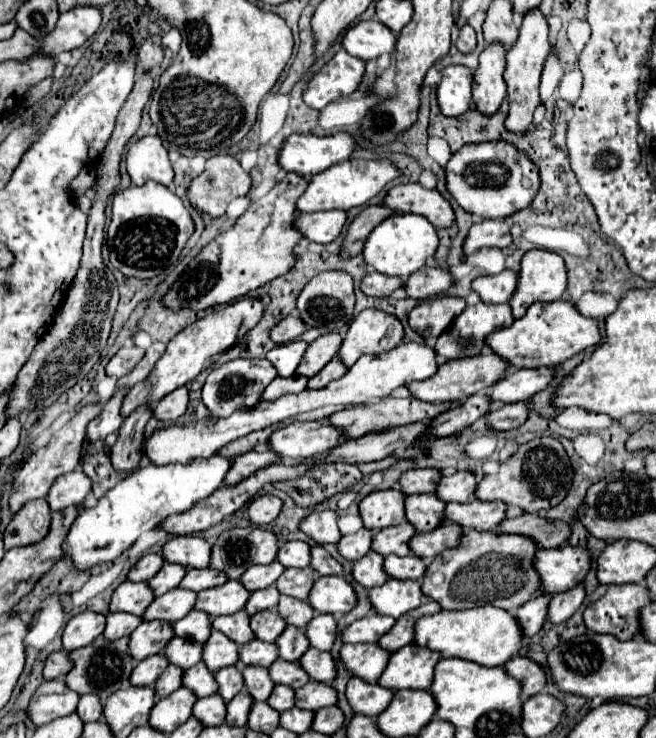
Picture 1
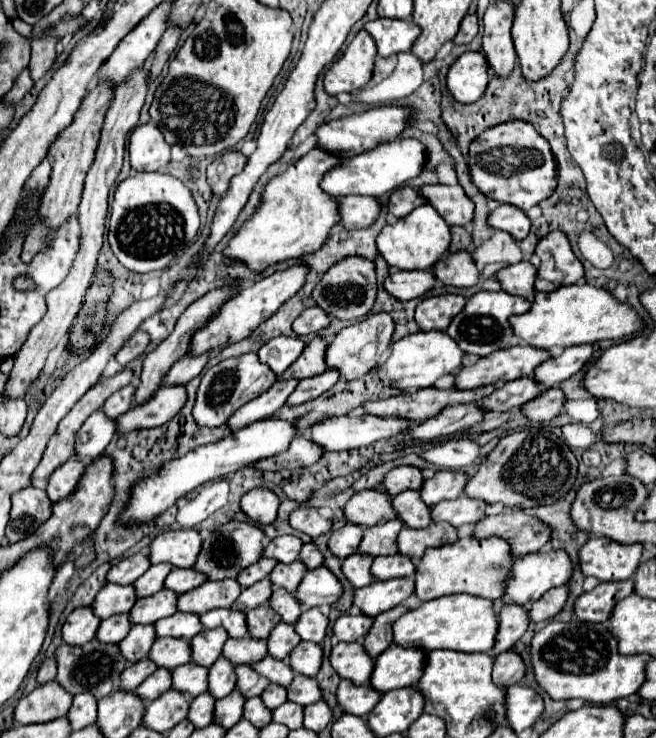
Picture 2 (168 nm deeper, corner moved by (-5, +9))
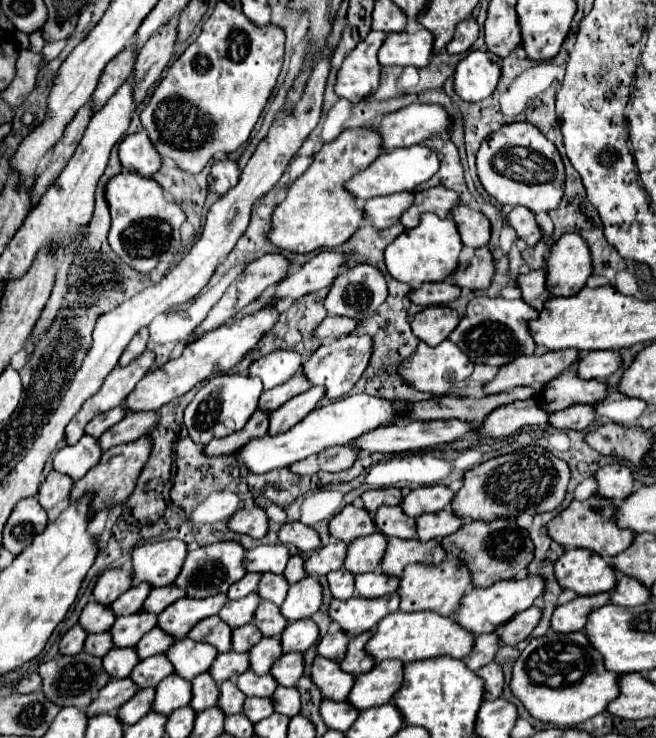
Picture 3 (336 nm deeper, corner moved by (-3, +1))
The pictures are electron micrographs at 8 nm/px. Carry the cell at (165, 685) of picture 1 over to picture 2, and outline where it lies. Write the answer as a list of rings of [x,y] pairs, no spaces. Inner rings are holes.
[[[156,669],[138,689],[136,695],[142,701],[154,701],[156,697],[160,697],[164,691],[168,691],[172,687],[172,675],[168,669]]]

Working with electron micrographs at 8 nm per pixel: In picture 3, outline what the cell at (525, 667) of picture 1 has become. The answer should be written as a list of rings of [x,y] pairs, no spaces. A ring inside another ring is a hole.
[[[492,661],[490,665],[484,665],[478,675],[484,679],[484,699],[486,701],[494,701],[502,695],[504,691],[504,671],[502,671],[502,665],[498,661]]]

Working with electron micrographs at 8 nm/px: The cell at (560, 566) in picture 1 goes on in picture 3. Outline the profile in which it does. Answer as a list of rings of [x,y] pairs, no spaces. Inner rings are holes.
[[[526,575],[524,579],[498,581],[486,589],[474,587],[462,599],[462,611],[458,611],[454,615],[454,619],[458,623],[462,623],[462,627],[466,627],[468,631],[474,631],[474,635],[490,633],[490,631],[498,629],[500,625],[504,625],[506,621],[510,621],[516,613],[522,613],[528,607],[532,607],[536,603],[536,599],[544,593],[544,589],[546,589],[546,579],[540,575]]]

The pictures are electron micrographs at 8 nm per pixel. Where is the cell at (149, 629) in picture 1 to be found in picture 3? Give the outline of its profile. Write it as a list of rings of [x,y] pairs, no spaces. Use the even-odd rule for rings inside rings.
[[[114,647],[104,657],[106,671],[110,673],[110,677],[116,677],[116,679],[128,677],[138,661],[140,659],[138,659],[138,653],[136,653],[136,647]]]

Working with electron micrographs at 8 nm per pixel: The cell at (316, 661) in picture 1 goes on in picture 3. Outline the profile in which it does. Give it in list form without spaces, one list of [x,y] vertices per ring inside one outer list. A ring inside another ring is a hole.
[[[284,653],[276,663],[274,663],[274,679],[284,685],[284,687],[294,687],[302,673],[304,673],[304,657],[302,653]]]

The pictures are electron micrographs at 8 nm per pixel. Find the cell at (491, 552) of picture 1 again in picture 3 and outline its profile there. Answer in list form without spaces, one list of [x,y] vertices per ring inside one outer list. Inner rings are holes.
[[[448,555],[448,559],[442,561],[442,565],[414,563],[406,567],[406,573],[402,573],[402,581],[398,587],[400,609],[402,611],[436,611],[448,617],[460,609],[462,605],[460,601],[468,587],[472,587],[472,573],[456,555]]]

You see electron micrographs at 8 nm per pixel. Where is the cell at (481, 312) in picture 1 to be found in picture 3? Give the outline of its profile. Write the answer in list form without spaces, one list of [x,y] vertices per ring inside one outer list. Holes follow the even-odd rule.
[[[474,297],[464,317],[460,319],[458,327],[450,333],[450,341],[460,347],[462,353],[470,357],[472,363],[484,363],[484,365],[506,365],[518,355],[532,355],[536,349],[530,331],[528,331],[528,319],[538,317],[538,311],[530,305],[526,305],[522,299],[502,299],[502,297]]]

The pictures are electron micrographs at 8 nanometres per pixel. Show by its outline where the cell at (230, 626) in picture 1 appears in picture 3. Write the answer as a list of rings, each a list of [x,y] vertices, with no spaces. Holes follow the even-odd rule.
[[[218,615],[206,617],[200,623],[196,623],[192,627],[192,631],[188,633],[190,639],[194,641],[204,641],[214,645],[220,653],[230,651],[232,649],[232,627],[226,625]]]

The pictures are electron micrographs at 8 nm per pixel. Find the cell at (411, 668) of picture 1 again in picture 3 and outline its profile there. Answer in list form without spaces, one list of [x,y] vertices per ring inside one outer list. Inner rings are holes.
[[[382,661],[372,667],[366,675],[360,675],[350,693],[350,703],[364,711],[376,705],[384,705],[394,699],[394,693],[402,687],[402,661]]]

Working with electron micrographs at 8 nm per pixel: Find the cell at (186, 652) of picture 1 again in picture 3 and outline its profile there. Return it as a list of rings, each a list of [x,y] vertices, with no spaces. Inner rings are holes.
[[[152,655],[134,667],[134,673],[130,677],[136,685],[144,689],[144,687],[156,687],[170,673],[174,673],[174,665],[170,663],[170,659],[166,655]]]

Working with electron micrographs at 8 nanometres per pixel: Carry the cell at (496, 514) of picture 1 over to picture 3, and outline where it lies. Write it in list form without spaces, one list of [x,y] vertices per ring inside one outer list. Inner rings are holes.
[[[442,509],[438,513],[426,513],[416,519],[418,521],[418,539],[444,539],[450,533],[456,533],[462,527],[462,517],[458,517],[452,509]]]

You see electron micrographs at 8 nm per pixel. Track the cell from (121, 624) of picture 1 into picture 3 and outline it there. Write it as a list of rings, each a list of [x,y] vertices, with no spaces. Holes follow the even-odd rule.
[[[106,631],[106,633],[92,633],[92,635],[88,635],[84,651],[90,653],[90,655],[96,655],[96,657],[104,657],[112,647],[114,647],[112,637]]]

